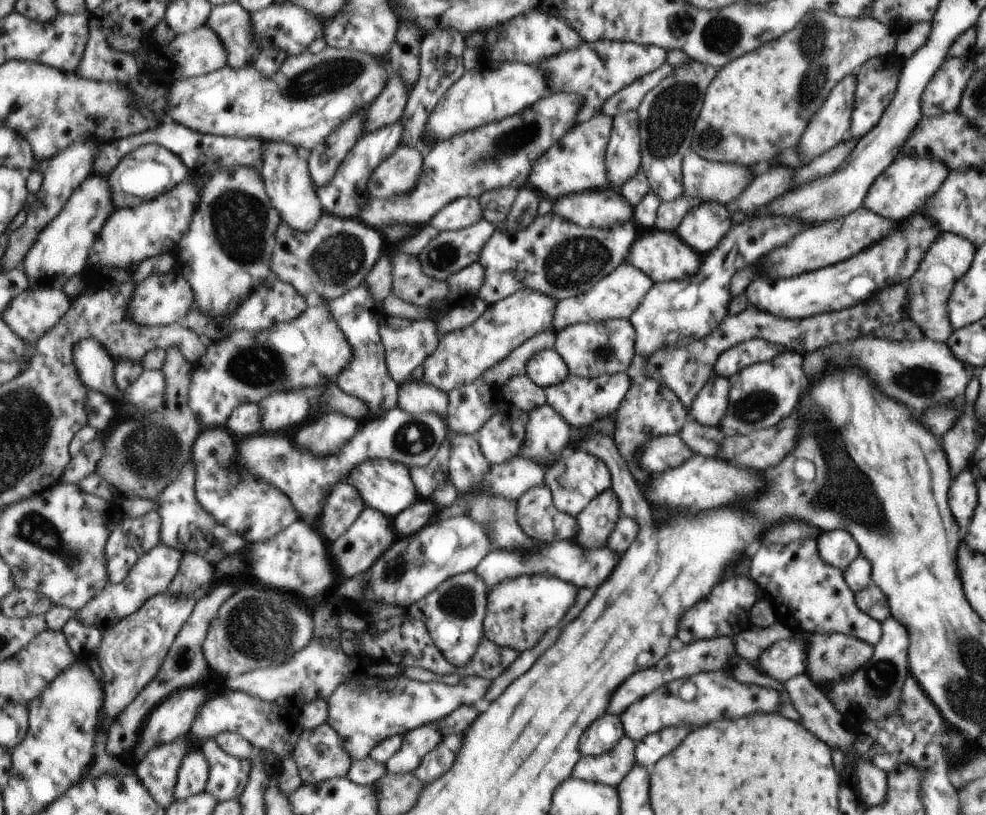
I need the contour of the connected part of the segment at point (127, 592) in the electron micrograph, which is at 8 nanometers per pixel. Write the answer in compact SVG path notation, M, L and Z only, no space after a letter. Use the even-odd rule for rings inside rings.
M161 544L154 550L147 552L131 572L129 572L128 578L125 578L123 582L118 584L108 584L108 588L103 593L97 594L97 598L93 598L91 602L84 609L76 612L77 618L83 622L83 624L89 624L89 626L97 626L104 632L109 629L113 629L118 626L118 623L124 621L126 617L132 617L148 604L151 598L159 596L159 594L167 593L171 588L173 582L176 580L177 574L181 570L181 562L184 561L186 554Z

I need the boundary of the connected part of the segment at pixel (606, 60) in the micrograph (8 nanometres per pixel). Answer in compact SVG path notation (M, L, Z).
M625 41L581 42L577 49L565 50L565 53L555 54L544 62L539 62L537 68L543 70L548 80L549 95L565 92L577 94L581 98L581 109L577 110L576 122L583 123L601 113L604 103L613 97L613 94L653 70L660 69L665 64L665 56L665 50L653 45L637 45Z

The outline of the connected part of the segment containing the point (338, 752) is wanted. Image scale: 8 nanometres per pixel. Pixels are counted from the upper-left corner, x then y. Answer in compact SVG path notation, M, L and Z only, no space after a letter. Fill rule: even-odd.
M328 723L315 729L304 729L292 758L302 781L308 784L348 777L353 762L339 732Z

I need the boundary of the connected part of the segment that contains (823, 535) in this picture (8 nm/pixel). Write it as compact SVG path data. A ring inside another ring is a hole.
M845 530L821 531L815 542L820 558L842 572L861 554L859 544Z

